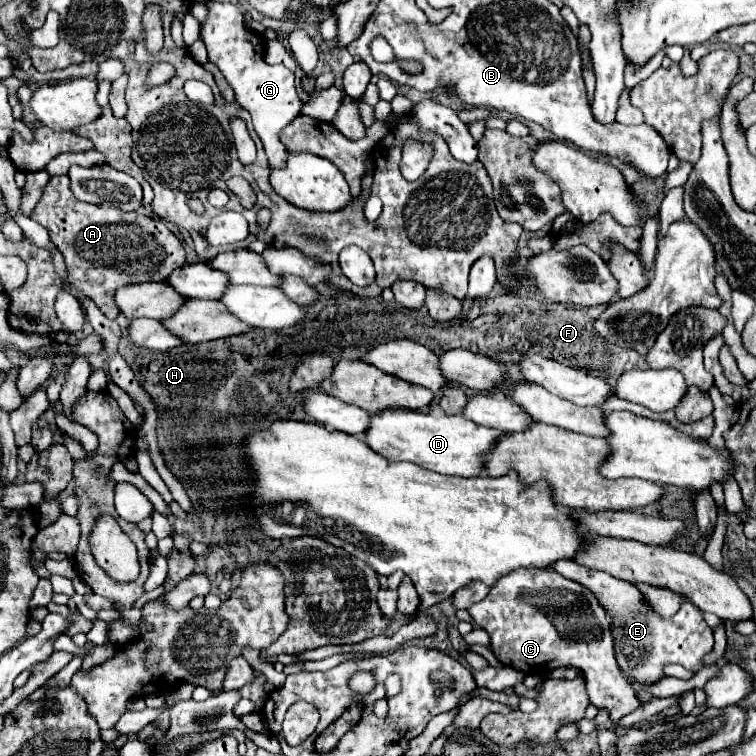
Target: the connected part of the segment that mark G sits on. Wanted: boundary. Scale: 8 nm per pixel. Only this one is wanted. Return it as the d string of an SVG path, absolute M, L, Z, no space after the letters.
M206 1L206 5L208 5L208 17L200 27L200 37L206 43L208 59L222 71L226 81L232 85L236 93L236 101L246 111L250 111L252 127L264 145L270 169L284 167L288 151L284 149L278 135L292 119L300 115L302 109L302 101L298 99L294 87L294 75L284 65L268 65L264 61L266 39L246 29L244 15L236 5L218 3L218 1Z

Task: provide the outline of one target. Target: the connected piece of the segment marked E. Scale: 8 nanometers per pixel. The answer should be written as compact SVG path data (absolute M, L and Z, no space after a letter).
M558 561L554 567L560 575L580 581L584 587L588 587L606 609L608 617L614 621L612 637L614 637L614 649L616 649L616 661L622 669L622 673L630 681L638 683L656 683L660 677L664 677L662 669L666 663L680 663L692 673L698 673L702 669L702 659L706 653L714 649L714 637L712 627L708 627L702 619L702 611L696 609L692 603L682 603L680 611L672 619L658 617L650 605L644 601L642 593L628 585L628 581L620 581L608 573L588 569L576 561Z

